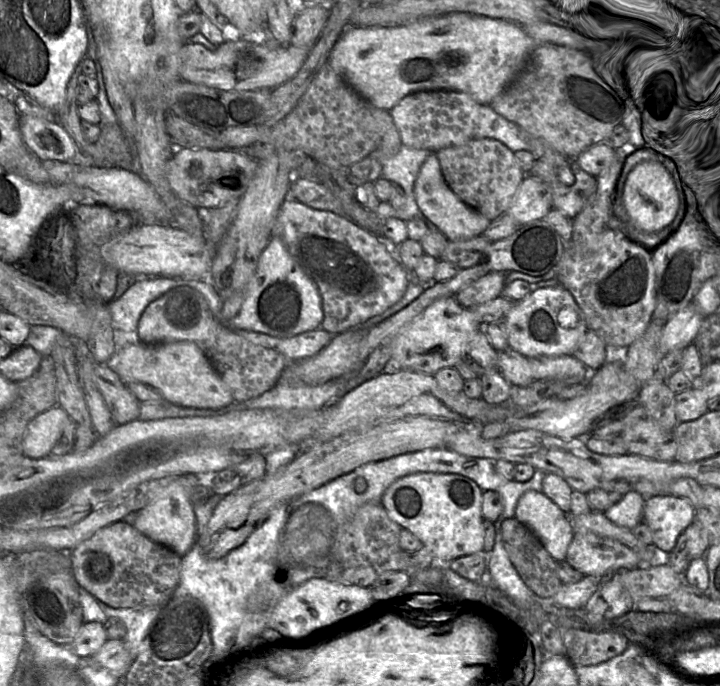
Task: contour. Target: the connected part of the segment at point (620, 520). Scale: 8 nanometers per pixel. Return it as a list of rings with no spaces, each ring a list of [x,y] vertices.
[[[630,491],[603,513],[616,525],[631,530],[643,521],[644,503],[645,499],[640,493]]]

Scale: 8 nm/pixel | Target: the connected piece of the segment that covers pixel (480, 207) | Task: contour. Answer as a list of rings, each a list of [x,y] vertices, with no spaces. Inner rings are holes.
[[[473,138],[462,145],[440,149],[436,154],[450,189],[460,200],[490,221],[507,212],[526,177],[514,152],[496,139]]]

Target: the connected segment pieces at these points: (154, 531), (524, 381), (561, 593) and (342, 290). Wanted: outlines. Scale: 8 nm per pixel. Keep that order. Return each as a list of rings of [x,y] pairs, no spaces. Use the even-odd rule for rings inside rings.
[[[195,474],[175,477],[153,501],[135,514],[132,526],[149,539],[185,556],[197,543],[198,527],[190,494],[198,486]]]
[[[510,347],[498,351],[498,370],[511,385],[526,387],[535,381],[530,367],[530,358]]]
[[[584,575],[576,583],[562,584],[553,596],[553,604],[567,609],[582,609],[597,591],[600,583],[600,577]]]
[[[285,199],[276,217],[273,236],[279,236],[305,274],[316,284],[323,309],[321,328],[333,335],[360,327],[397,303],[410,280],[408,271],[395,260],[378,238],[351,220],[331,211],[314,209],[294,199]]]

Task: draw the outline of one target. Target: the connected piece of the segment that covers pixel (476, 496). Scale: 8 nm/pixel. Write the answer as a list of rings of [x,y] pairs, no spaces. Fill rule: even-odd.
[[[422,472],[393,482],[383,493],[381,503],[389,518],[413,533],[437,561],[450,563],[484,548],[482,494],[476,482],[460,474]]]

